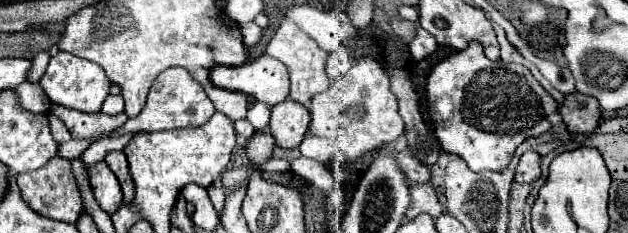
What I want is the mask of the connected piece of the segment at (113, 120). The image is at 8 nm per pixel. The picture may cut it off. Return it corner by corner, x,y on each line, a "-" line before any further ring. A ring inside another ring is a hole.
59,104
51,106
51,114
55,114
57,118
61,118
65,122
65,126
73,134
73,138
95,138
101,134
109,134
109,130
115,130
127,122
125,112
115,114
115,116
107,116
103,112
87,114
87,112
79,112
79,110
69,110

